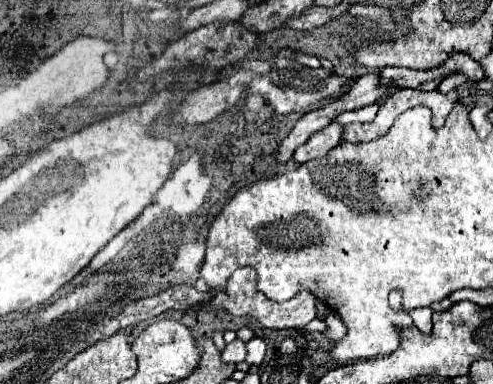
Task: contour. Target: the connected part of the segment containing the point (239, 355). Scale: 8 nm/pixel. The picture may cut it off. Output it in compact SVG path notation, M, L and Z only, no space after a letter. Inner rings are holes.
M235 339L233 343L227 343L225 349L221 351L221 359L225 363L239 363L245 359L245 343Z

